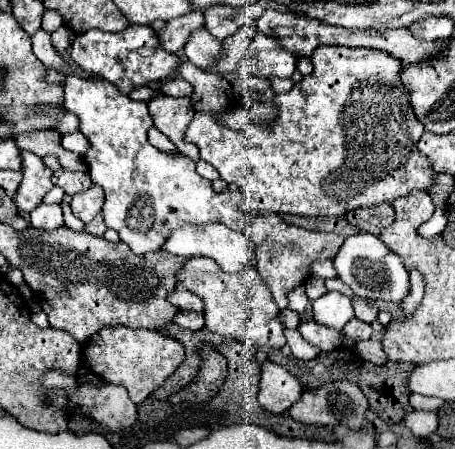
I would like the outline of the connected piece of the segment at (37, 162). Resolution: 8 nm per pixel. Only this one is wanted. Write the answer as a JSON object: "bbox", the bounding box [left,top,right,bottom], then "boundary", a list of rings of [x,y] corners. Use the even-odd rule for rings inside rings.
{"bbox":[16,151,52,213],"boundary":[[[22,151],[24,165],[22,165],[22,185],[16,195],[16,205],[20,211],[30,213],[34,207],[38,207],[44,199],[44,195],[52,189],[52,171],[42,163],[38,155],[32,155],[28,151]]]}

